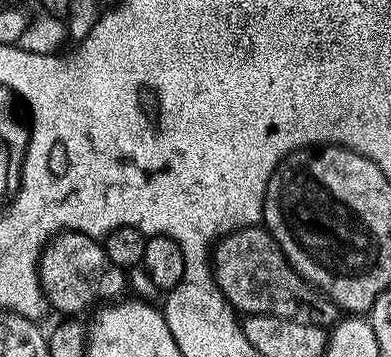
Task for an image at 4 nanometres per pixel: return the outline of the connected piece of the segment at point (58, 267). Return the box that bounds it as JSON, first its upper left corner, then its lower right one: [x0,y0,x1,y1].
[39,231,128,315]

